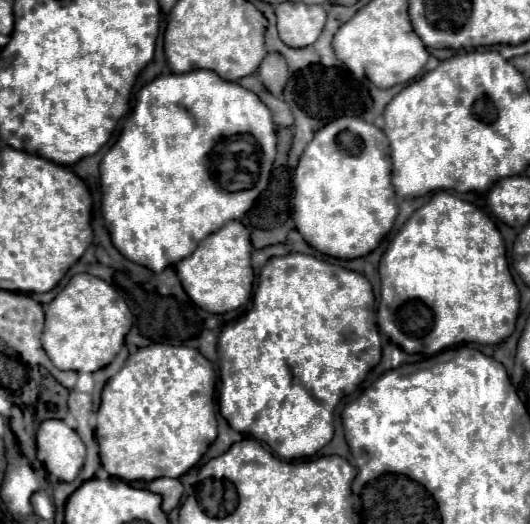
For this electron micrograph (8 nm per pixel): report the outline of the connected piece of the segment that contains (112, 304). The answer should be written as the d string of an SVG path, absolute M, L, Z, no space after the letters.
M76 274L46 308L42 346L60 370L96 372L120 352L130 326L132 314L116 288L92 274Z

